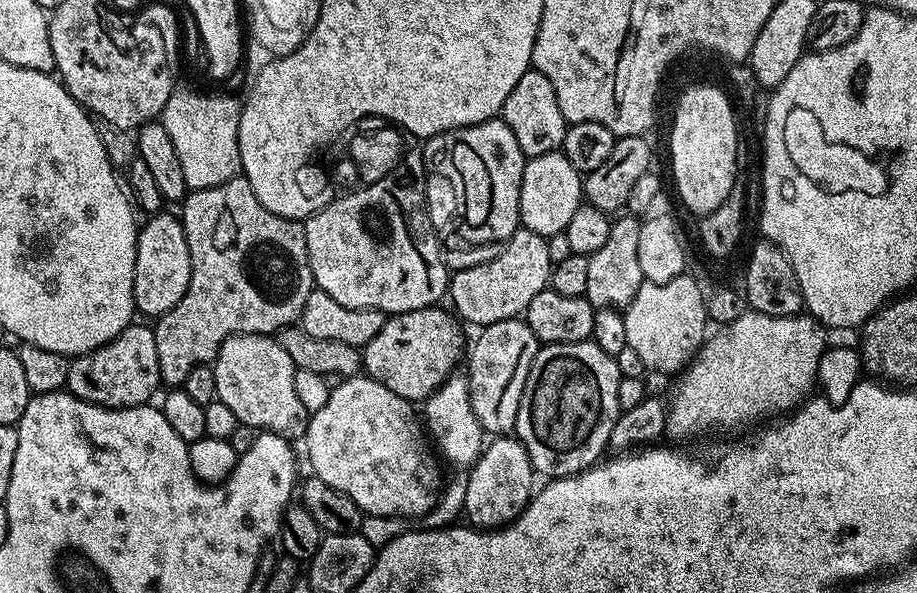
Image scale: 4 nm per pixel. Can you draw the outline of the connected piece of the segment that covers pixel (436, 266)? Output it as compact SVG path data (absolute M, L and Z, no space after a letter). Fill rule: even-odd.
M412 158L412 162L403 160L392 175L385 176L383 180L376 180L373 184L357 187L357 192L348 192L345 196L337 195L325 208L314 212L303 221L306 250L315 287L330 294L334 302L342 302L342 306L373 308L385 314L422 310L439 305L445 299L448 290L450 269L444 262L440 242L428 217L426 197L421 191L425 183L424 158ZM386 192L396 192L396 200L404 204L404 208L400 208L400 216L388 218ZM400 220L404 220L404 228L416 228L416 232L425 232L426 242L430 240L430 244L426 246L430 248L422 248L422 242L418 248L414 248L408 236L404 234Z

